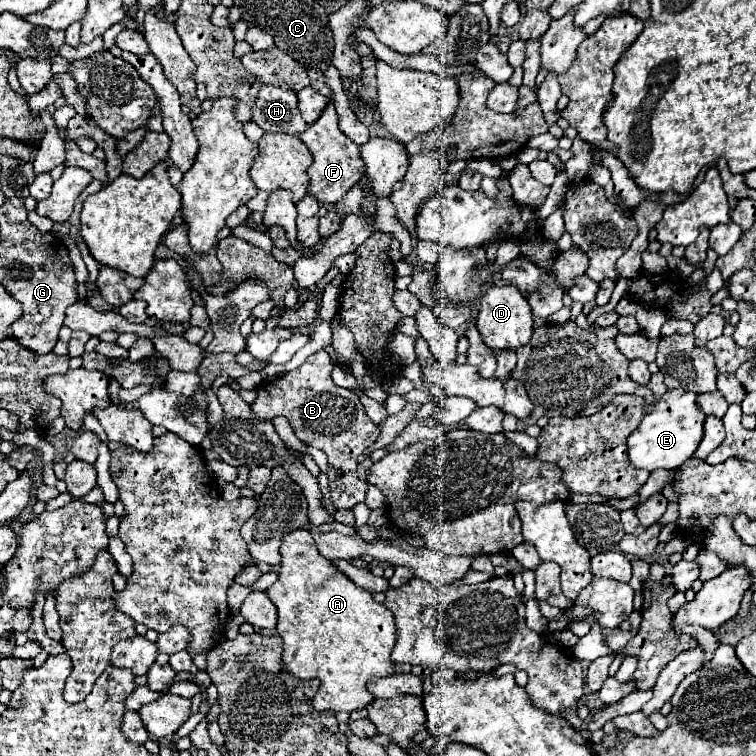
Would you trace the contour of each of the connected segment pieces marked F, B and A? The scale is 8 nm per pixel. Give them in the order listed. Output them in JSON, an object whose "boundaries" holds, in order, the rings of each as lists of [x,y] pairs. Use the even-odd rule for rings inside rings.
{"boundaries":[[[[330,102],[322,112],[322,116],[314,124],[310,124],[308,130],[302,132],[298,138],[306,144],[306,148],[314,156],[314,162],[308,168],[310,194],[314,194],[314,198],[320,204],[336,204],[362,178],[362,174],[366,172],[366,166],[360,158],[360,148],[354,142],[350,142],[338,128],[338,114],[334,110],[334,104]]],[[[316,352],[308,356],[308,360],[276,380],[264,382],[258,388],[258,398],[250,406],[254,414],[262,420],[272,420],[274,416],[288,418],[294,434],[308,446],[322,450],[328,456],[328,480],[332,490],[334,506],[352,510],[356,504],[364,502],[368,492],[368,482],[358,478],[356,466],[358,456],[372,446],[380,430],[378,426],[366,416],[358,396],[348,388],[340,388],[332,380],[332,360],[328,352]]],[[[298,528],[294,532],[288,532],[282,538],[280,556],[282,556],[280,576],[266,590],[266,594],[278,608],[276,630],[284,640],[284,664],[288,672],[292,672],[302,680],[310,680],[310,678],[320,680],[318,694],[312,702],[312,706],[318,712],[326,712],[326,710],[354,712],[366,708],[374,700],[374,696],[366,690],[368,680],[394,674],[394,662],[390,660],[390,652],[396,642],[394,614],[384,604],[378,604],[368,590],[356,586],[330,560],[326,560],[318,552],[310,530]]]]}

